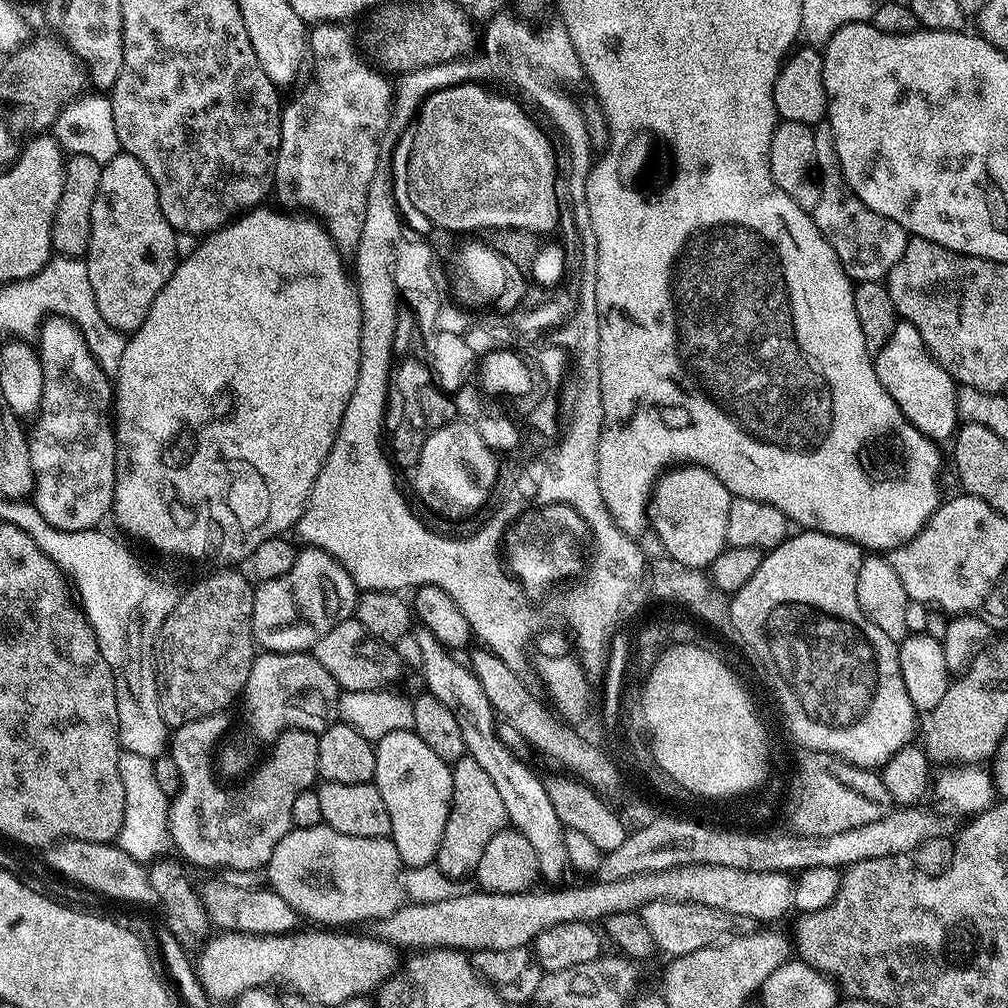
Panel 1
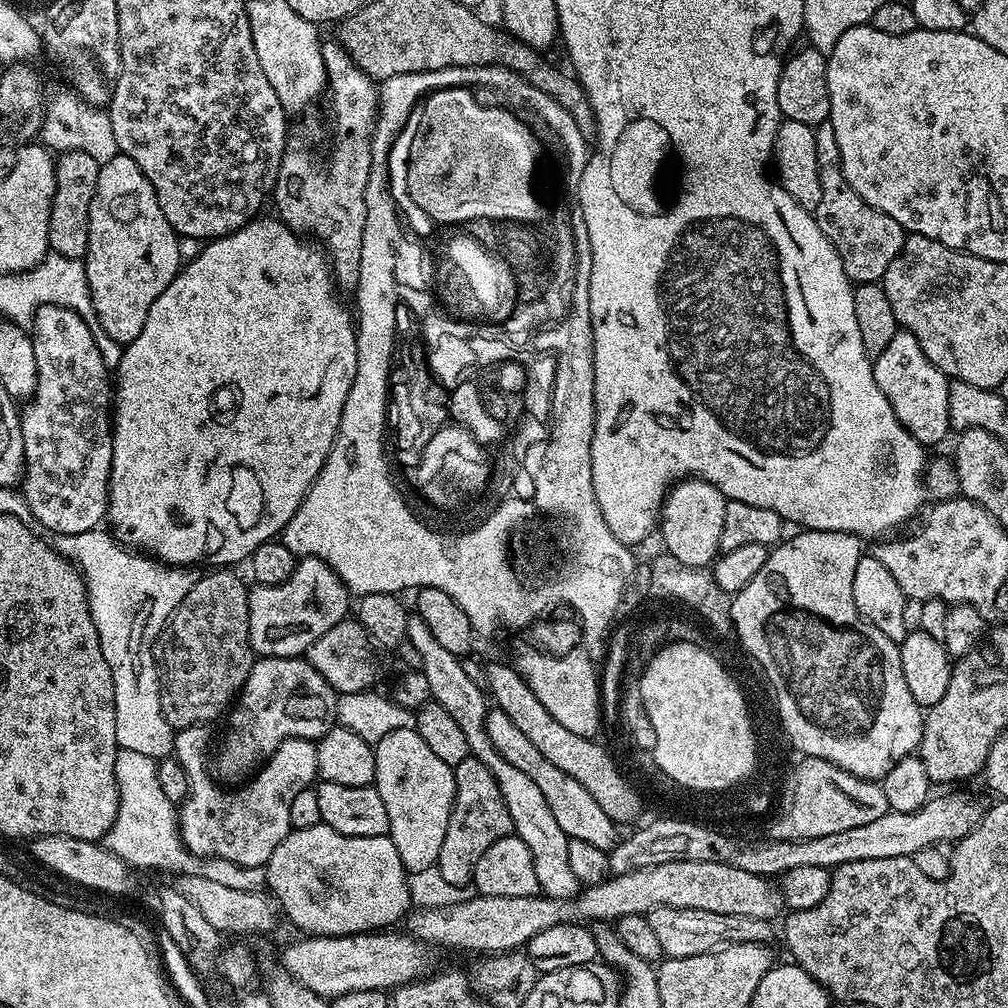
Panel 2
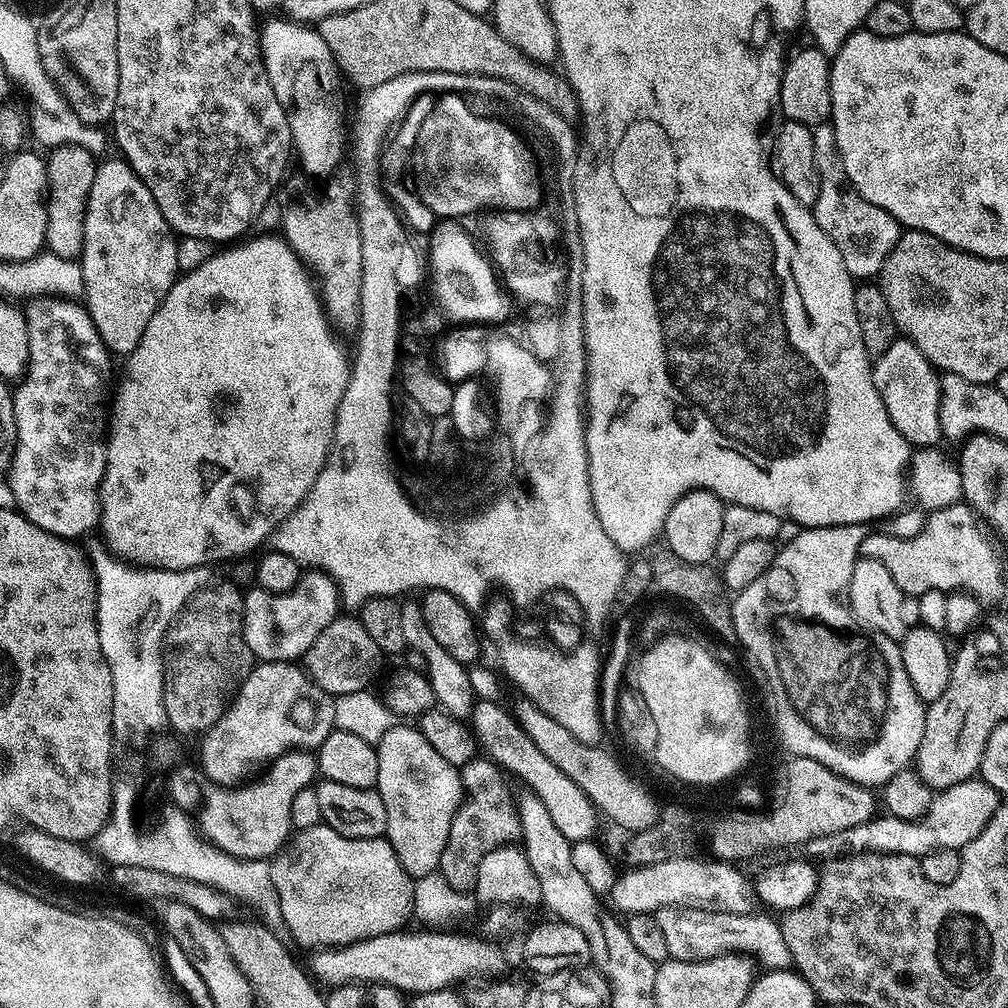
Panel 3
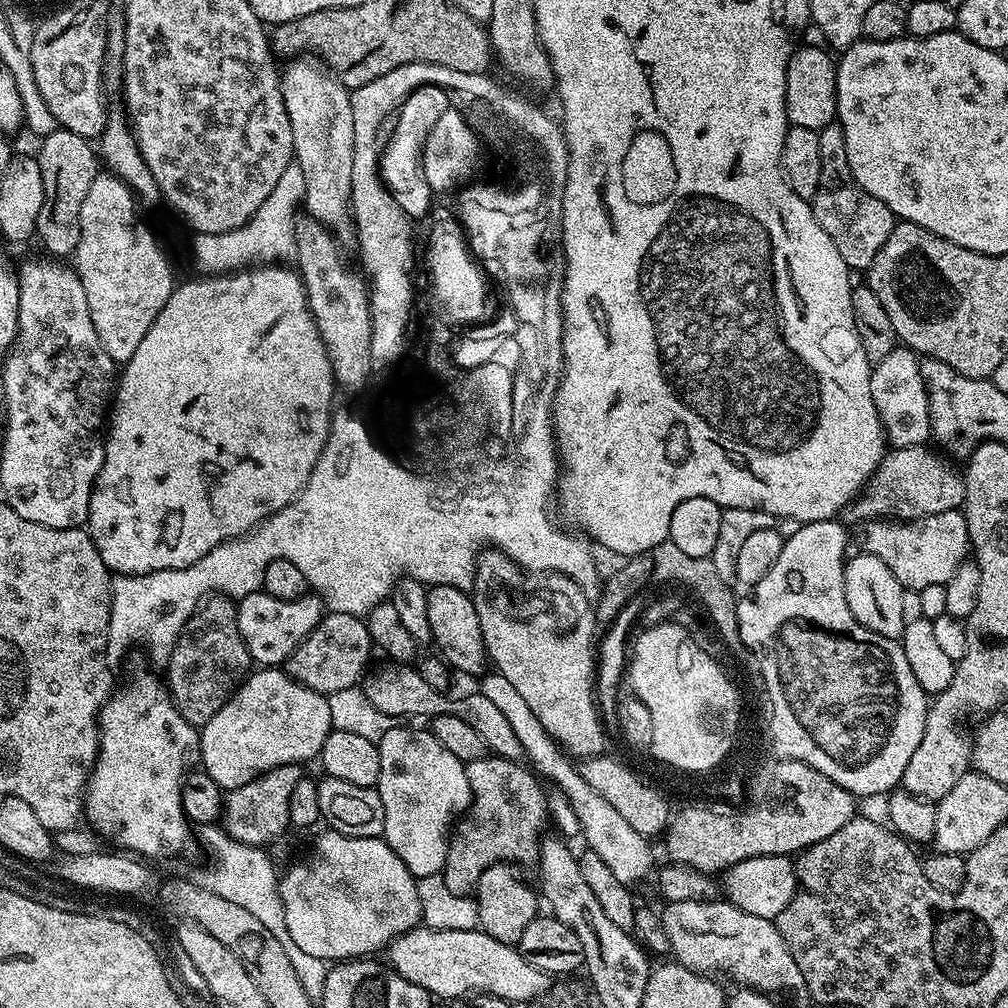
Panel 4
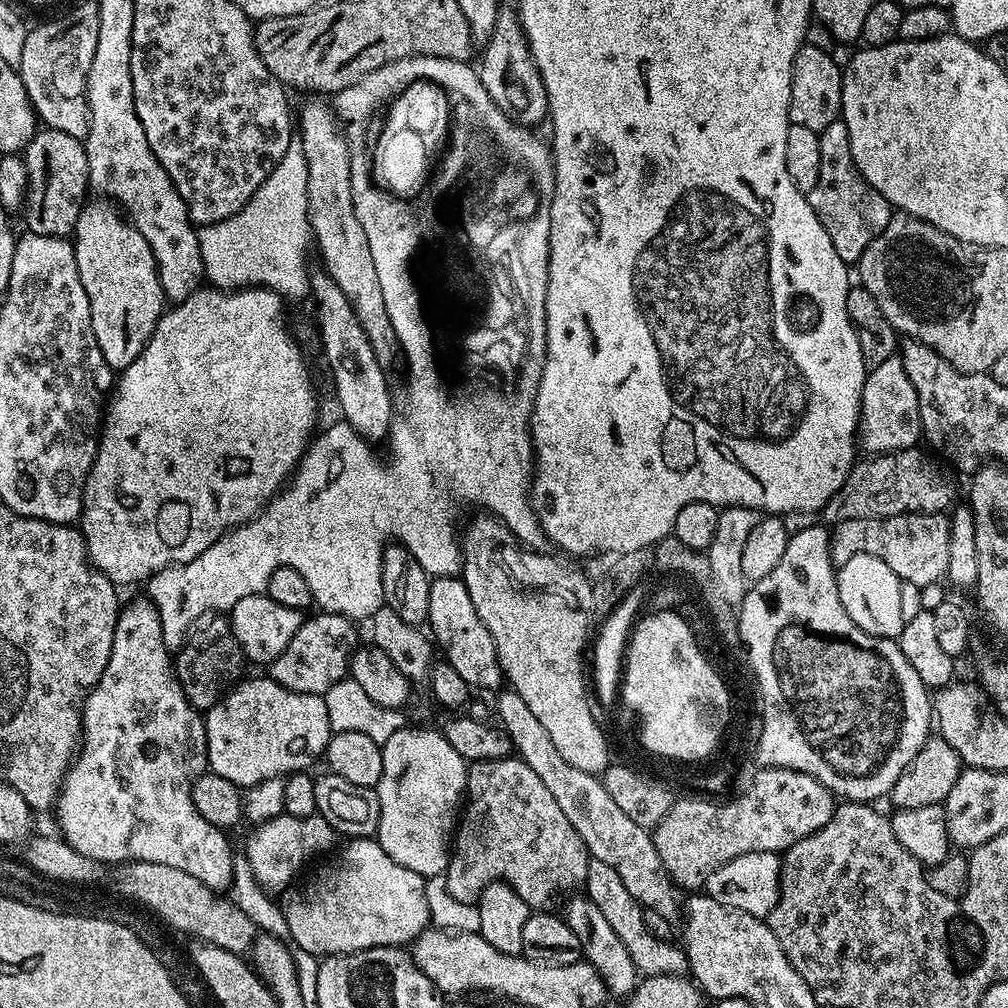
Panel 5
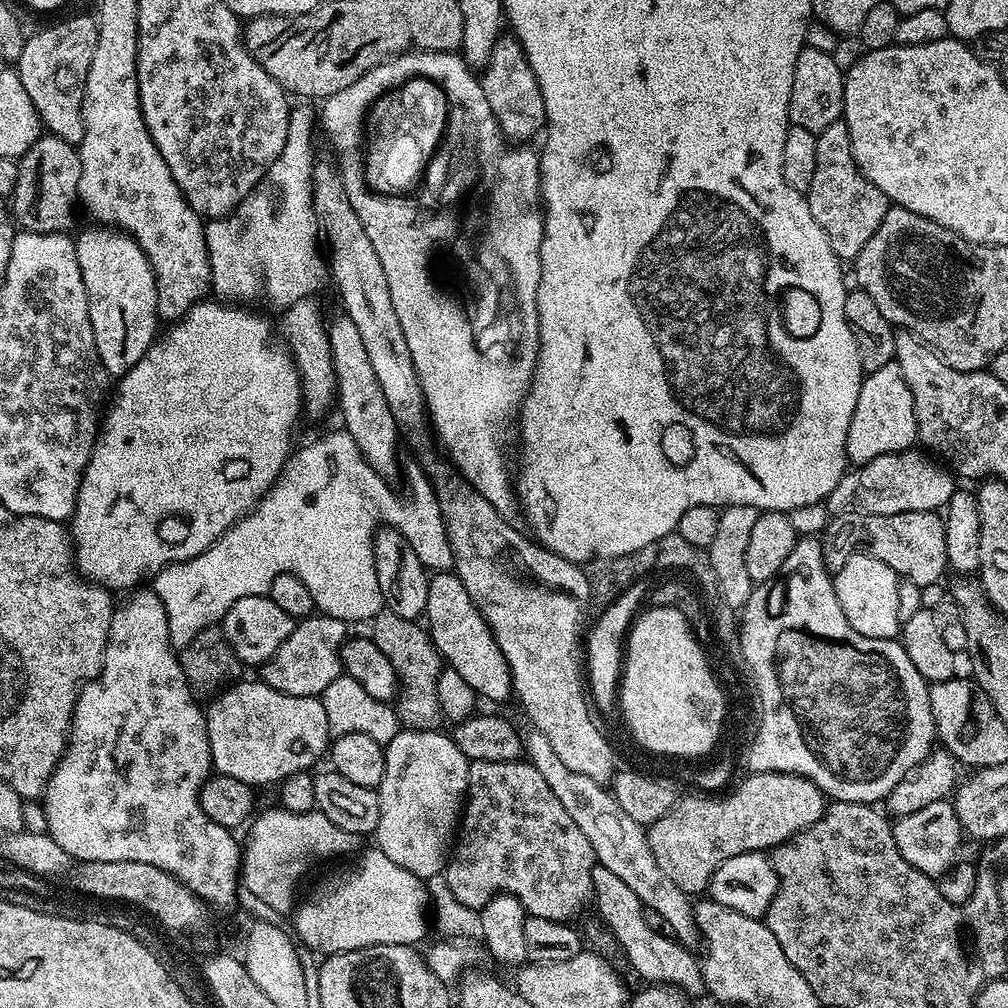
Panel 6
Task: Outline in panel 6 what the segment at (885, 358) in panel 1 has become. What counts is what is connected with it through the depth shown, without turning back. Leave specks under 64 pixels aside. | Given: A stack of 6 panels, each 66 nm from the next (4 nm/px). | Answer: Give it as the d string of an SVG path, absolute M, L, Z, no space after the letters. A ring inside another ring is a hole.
M893 362L882 366L882 370L867 373L858 394L858 406L854 406L854 418L850 418L846 434L849 465L861 466L879 455L903 452L904 449L911 449L917 440L914 398L910 394L910 386L906 386L902 378L900 367Z

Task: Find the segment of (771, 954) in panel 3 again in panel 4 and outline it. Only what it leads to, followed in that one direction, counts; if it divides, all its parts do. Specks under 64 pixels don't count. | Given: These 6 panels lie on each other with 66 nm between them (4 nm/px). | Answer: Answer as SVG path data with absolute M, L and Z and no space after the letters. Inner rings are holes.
M723 898L690 902L670 900L663 905L660 917L662 926L666 926L666 934L670 937L671 955L677 964L705 974L725 972L737 980L737 985L755 988L758 992L777 994L776 992L782 991L783 988L804 988L802 970L798 970L798 962L794 962L782 934L773 921L758 918L758 914L746 914L746 910L738 910L738 906L729 904Z

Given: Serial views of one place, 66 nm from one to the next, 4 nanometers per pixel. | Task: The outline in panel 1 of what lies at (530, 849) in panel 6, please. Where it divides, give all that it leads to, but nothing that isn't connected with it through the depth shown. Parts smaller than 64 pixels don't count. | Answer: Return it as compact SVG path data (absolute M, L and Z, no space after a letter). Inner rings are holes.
M465 754L451 765L451 770L452 805L434 863L442 874L458 880L471 877L475 873L478 861L482 859L482 850L486 850L494 834L504 831L508 824L508 815L506 806L502 806L498 790L494 790L494 782L490 782L490 777L482 771L478 762L474 762L472 756Z

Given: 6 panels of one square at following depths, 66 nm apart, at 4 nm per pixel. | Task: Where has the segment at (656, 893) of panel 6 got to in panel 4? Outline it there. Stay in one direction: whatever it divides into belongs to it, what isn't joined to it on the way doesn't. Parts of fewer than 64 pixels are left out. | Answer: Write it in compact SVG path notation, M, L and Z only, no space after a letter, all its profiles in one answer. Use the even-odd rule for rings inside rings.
M497 672L485 673L478 684L478 690L489 698L494 705L503 713L505 719L510 723L516 737L522 744L523 752L527 763L545 780L550 780L565 797L576 818L578 818L581 839L585 840L587 849L598 854L602 862L610 867L614 873L614 878L623 885L630 887L642 881L652 870L654 864L654 854L649 844L649 839L636 832L626 818L615 810L610 802L603 798L602 794L594 790L586 782L583 773L574 770L571 757L560 749L559 743L549 735L537 715L525 702L522 694L504 675Z

